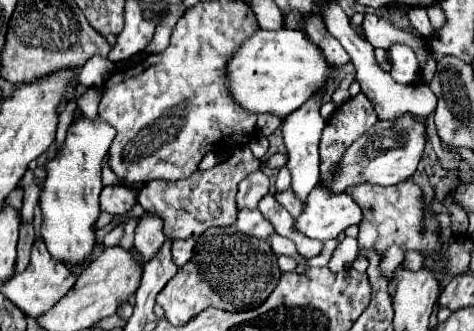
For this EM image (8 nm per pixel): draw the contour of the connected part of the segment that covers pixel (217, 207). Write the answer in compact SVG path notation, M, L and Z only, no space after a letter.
M248 146L234 150L230 158L216 164L212 170L196 170L184 180L152 180L142 186L138 194L140 206L148 214L156 214L164 222L164 234L170 240L188 240L198 238L212 226L230 226L236 222L236 190L238 182L244 180L250 172L260 170L260 160L250 152Z

